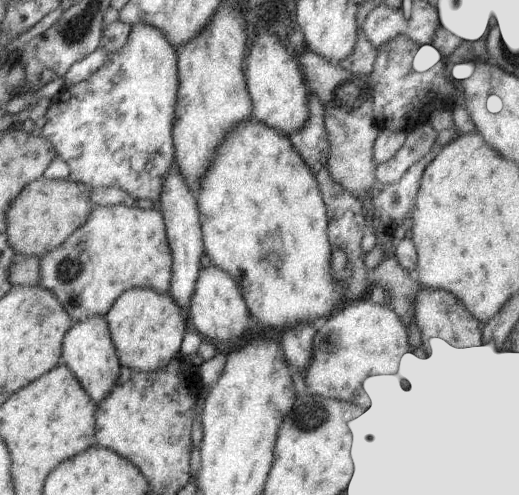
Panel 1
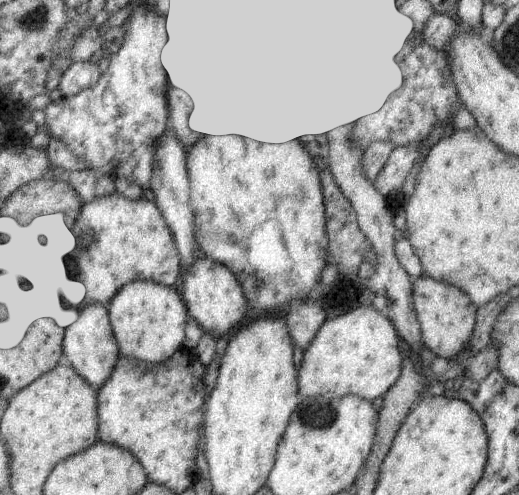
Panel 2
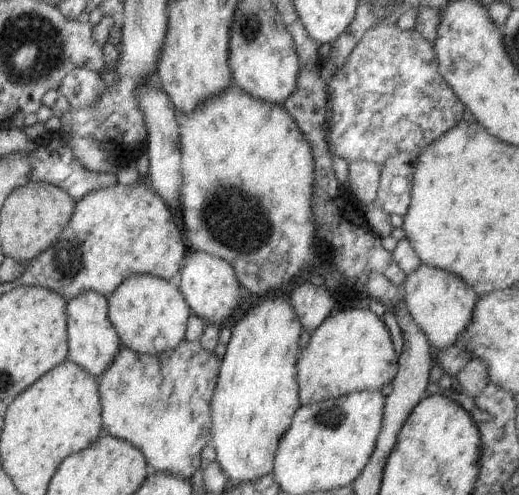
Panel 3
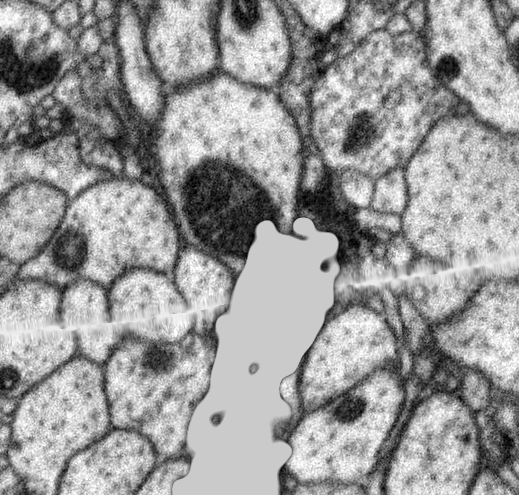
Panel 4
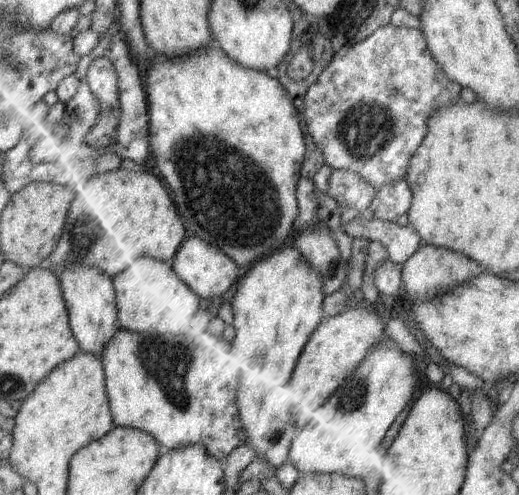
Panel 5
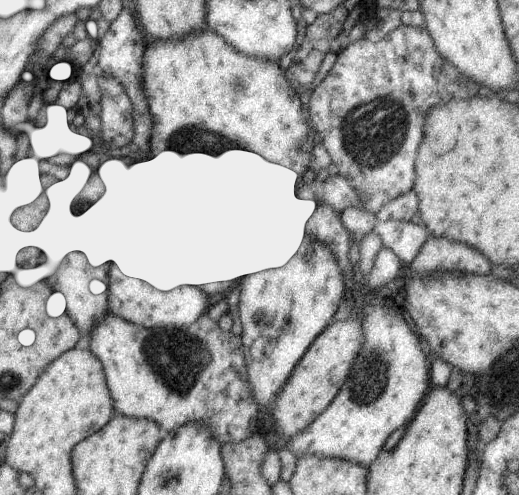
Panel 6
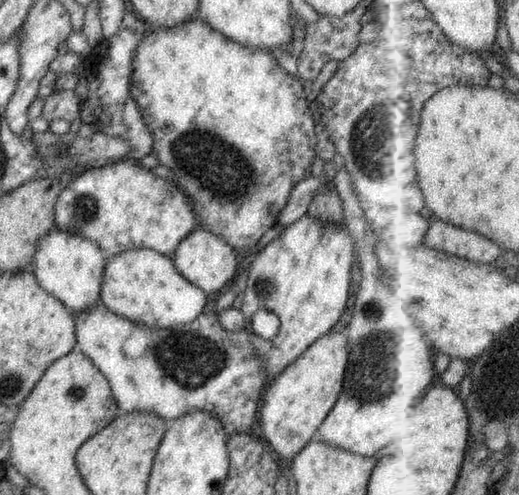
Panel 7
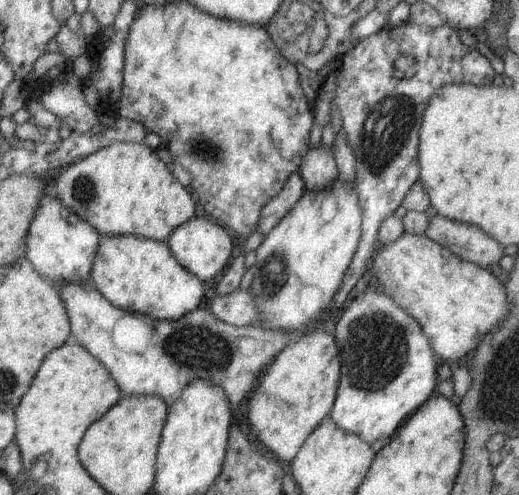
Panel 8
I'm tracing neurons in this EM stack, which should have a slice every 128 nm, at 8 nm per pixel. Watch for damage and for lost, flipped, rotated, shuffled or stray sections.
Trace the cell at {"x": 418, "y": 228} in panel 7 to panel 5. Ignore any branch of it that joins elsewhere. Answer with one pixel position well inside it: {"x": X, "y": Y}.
{"x": 399, "y": 243}

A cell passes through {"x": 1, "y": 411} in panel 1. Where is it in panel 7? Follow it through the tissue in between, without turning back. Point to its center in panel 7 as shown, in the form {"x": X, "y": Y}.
{"x": 74, "y": 401}

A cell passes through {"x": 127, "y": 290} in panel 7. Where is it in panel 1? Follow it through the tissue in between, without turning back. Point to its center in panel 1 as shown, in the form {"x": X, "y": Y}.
{"x": 147, "y": 328}

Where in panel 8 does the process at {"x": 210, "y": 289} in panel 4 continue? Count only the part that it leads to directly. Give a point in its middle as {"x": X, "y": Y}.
{"x": 204, "y": 248}

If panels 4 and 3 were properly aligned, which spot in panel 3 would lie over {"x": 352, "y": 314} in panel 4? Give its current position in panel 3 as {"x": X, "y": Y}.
{"x": 348, "y": 315}

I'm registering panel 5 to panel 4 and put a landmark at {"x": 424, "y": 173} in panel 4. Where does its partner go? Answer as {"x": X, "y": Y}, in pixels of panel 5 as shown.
{"x": 425, "y": 169}

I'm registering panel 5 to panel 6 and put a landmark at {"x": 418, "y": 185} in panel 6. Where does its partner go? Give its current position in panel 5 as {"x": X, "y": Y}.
{"x": 415, "y": 182}

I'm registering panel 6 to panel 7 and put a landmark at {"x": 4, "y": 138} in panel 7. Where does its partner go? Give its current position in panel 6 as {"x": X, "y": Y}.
{"x": 3, "y": 133}

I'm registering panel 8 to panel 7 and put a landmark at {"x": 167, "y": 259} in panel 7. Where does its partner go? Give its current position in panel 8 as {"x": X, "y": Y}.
{"x": 166, "y": 254}

